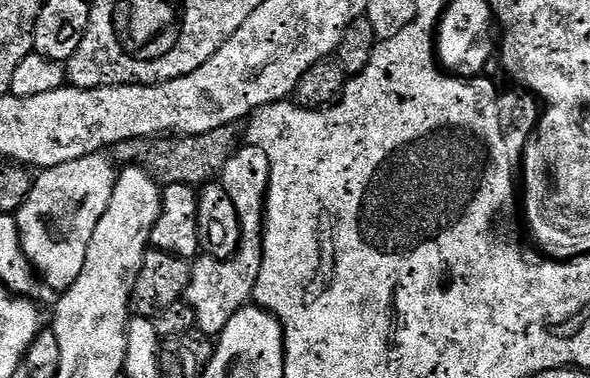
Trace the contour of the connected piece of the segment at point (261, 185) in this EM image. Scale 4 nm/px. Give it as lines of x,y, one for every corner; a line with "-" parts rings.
243,144
224,163
224,171
220,178
221,185
231,197
239,213
242,238
238,250
226,260
202,255
193,262
190,271
190,282
185,300
196,311
197,328
216,329
219,334
225,325
254,296
254,288
262,266
262,230
266,211
266,192
270,186
270,163
268,155
259,145

